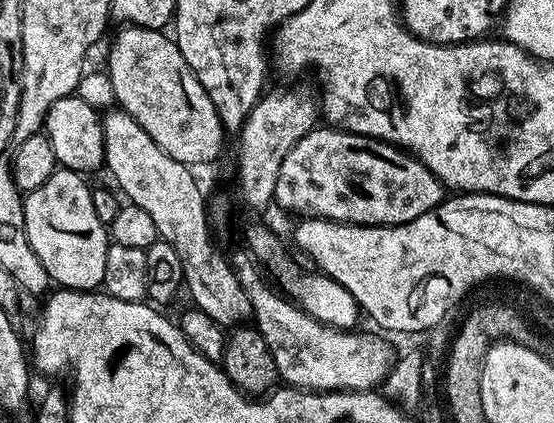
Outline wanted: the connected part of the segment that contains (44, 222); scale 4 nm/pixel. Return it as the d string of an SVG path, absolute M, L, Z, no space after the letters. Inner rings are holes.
M57 169L46 181L46 185L38 185L38 189L24 195L24 220L30 249L38 253L38 261L42 261L53 284L73 291L91 291L103 284L106 253L110 242L109 228L102 221L98 221L98 213L94 213L92 187L84 179L87 178L79 171Z

